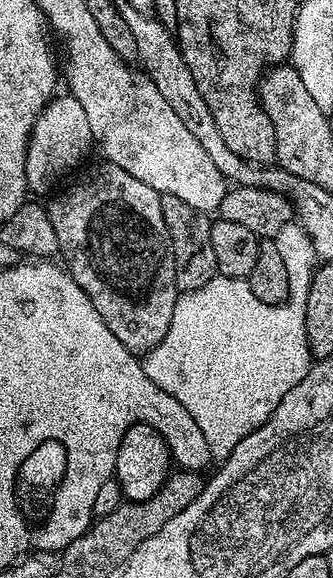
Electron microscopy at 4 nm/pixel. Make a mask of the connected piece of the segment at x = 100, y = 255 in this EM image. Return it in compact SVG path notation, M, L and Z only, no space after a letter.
M97 159L97 162L83 170L73 183L59 191L60 189L49 199L52 200L48 201L46 208L53 221L53 229L57 229L57 241L62 258L67 258L66 270L70 271L73 281L77 281L77 285L81 285L81 289L85 289L85 293L93 301L93 309L97 309L97 313L101 313L101 317L109 325L109 329L113 329L113 335L117 337L117 341L121 341L121 345L125 345L125 349L136 353L151 351L165 337L165 333L169 333L169 321L173 321L175 302L179 300L181 294L175 285L175 266L169 241L169 229L165 229L165 216L161 212L162 194L138 180L137 177L133 177L121 166L104 159Z

